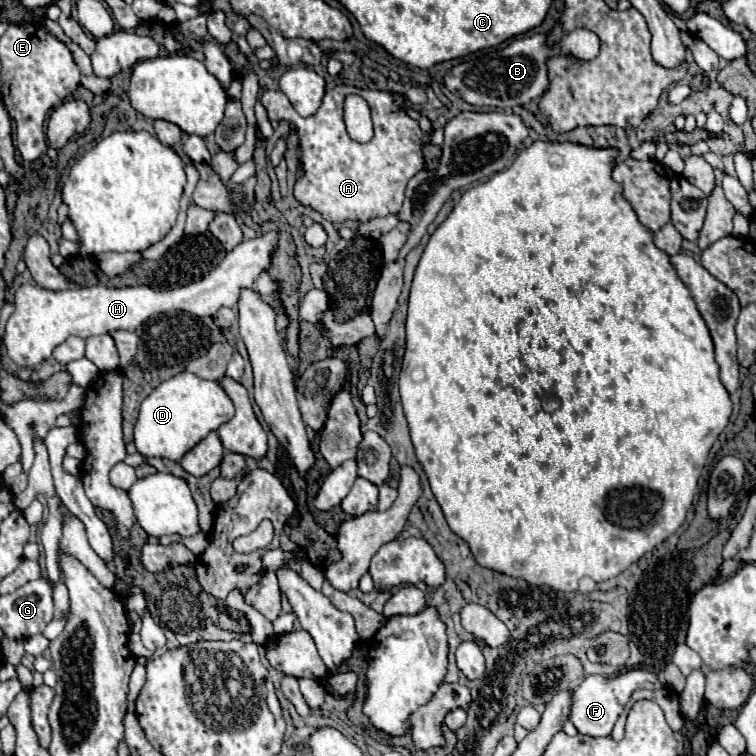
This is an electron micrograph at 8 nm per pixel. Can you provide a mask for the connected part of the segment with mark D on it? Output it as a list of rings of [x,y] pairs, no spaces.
[[[183,371],[175,375],[173,379],[167,379],[161,385],[157,385],[153,393],[143,401],[137,423],[135,423],[135,445],[137,445],[137,451],[145,457],[163,457],[163,459],[179,461],[191,447],[195,447],[211,431],[217,431],[231,417],[233,417],[233,403],[219,381],[207,381],[197,377],[195,373]]]

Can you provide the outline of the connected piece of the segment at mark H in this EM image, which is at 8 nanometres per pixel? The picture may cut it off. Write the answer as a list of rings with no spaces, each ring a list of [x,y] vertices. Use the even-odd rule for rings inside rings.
[[[265,233],[263,237],[243,241],[233,251],[229,251],[207,277],[175,289],[153,289],[149,285],[109,289],[103,285],[95,285],[89,289],[51,291],[39,285],[19,285],[13,299],[15,309],[7,321],[3,337],[7,355],[21,367],[35,367],[41,361],[49,359],[53,349],[61,345],[69,335],[87,339],[101,333],[135,331],[147,319],[169,311],[185,311],[195,317],[211,317],[221,307],[233,307],[239,301],[241,291],[249,289],[253,285],[253,279],[257,279],[261,271],[269,269],[275,245],[277,233]]]

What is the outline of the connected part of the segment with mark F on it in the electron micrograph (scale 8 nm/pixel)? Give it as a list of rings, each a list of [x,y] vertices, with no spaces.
[[[633,669],[627,673],[619,673],[617,677],[601,677],[601,675],[587,675],[583,677],[581,685],[573,691],[573,707],[571,707],[571,723],[579,729],[583,735],[591,737],[607,737],[611,735],[613,725],[617,723],[619,715],[625,711],[625,705],[629,703],[631,695],[639,689],[661,689],[661,681],[655,673],[645,669]]]

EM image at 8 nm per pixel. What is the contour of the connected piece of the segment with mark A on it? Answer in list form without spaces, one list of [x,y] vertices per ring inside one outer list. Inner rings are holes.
[[[337,85],[335,89],[327,91],[321,107],[317,109],[315,115],[311,117],[301,117],[291,103],[285,99],[283,93],[273,93],[273,91],[263,91],[261,93],[261,103],[267,107],[269,119],[271,121],[287,121],[297,129],[297,135],[301,139],[301,163],[303,163],[303,177],[297,179],[295,183],[295,197],[299,203],[315,209],[317,213],[323,215],[323,219],[331,223],[343,223],[343,221],[367,221],[377,215],[389,215],[389,213],[399,213],[403,205],[403,193],[407,187],[407,181],[423,169],[423,153],[421,153],[421,129],[415,119],[411,117],[401,117],[399,119],[399,97],[387,91],[357,89],[349,85]],[[347,95],[361,95],[367,99],[371,107],[371,117],[375,123],[375,137],[369,143],[357,143],[349,137],[343,121],[343,103]]]

